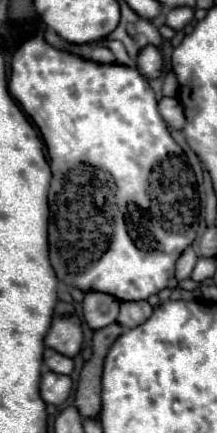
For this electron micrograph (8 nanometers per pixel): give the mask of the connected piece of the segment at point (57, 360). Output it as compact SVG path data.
M45 349L45 355L43 355L43 361L45 361L45 367L53 373L61 373L61 375L69 375L73 371L73 361L53 349Z

